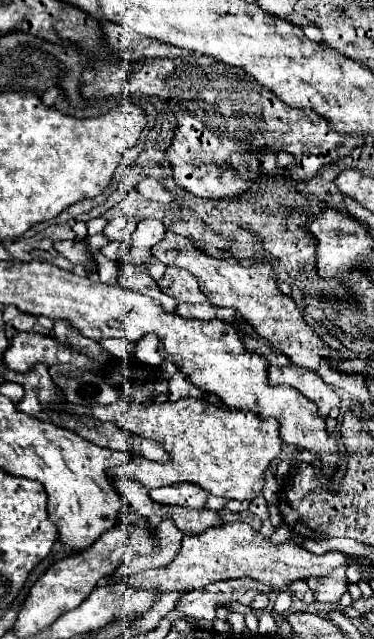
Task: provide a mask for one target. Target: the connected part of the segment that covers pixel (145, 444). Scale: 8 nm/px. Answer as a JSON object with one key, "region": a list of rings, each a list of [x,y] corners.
{"region":[[[131,435],[131,451],[137,453],[137,455],[143,455],[147,459],[153,459],[153,461],[167,461],[167,453],[163,447],[159,447],[155,441],[151,439],[141,439],[141,437],[135,437]]]}

